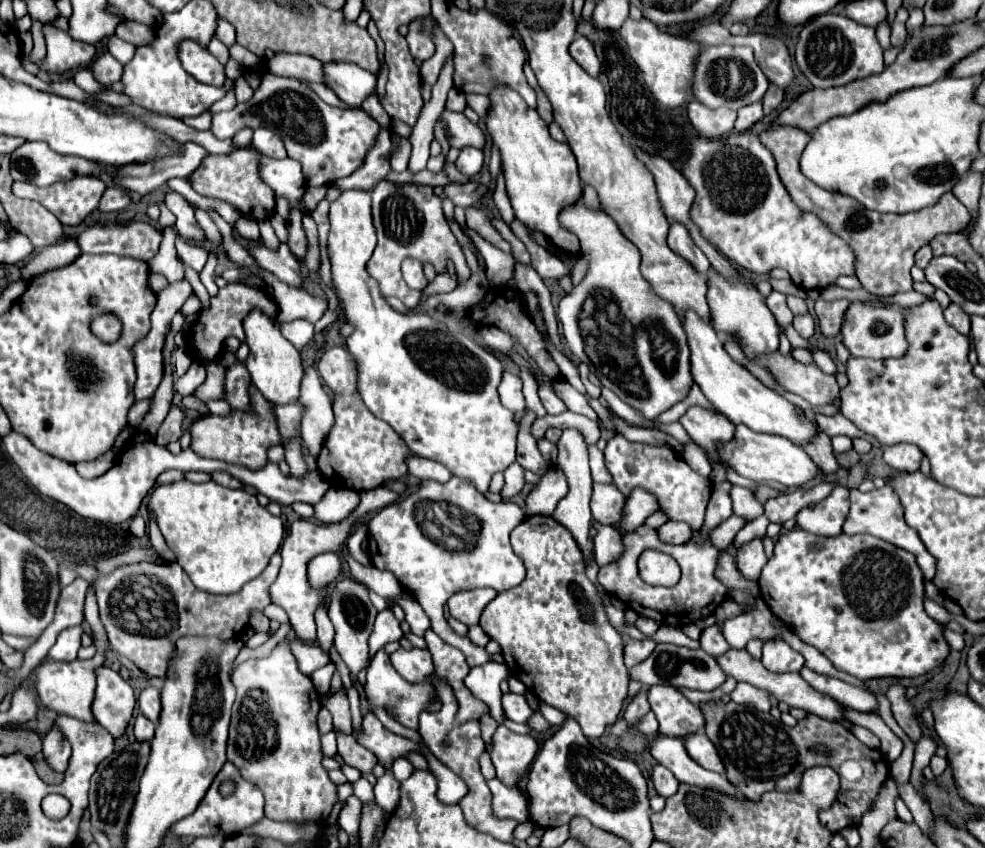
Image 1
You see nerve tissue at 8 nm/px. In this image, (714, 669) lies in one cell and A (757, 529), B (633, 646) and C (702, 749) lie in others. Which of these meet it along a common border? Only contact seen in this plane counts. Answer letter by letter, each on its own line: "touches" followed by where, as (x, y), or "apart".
A: apart
B: touches (645, 658)
C: apart

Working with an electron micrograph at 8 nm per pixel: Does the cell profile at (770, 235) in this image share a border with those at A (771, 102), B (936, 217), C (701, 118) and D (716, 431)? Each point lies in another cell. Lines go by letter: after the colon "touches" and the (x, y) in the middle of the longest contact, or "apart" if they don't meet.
A: apart
B: touches (806, 209)
C: touches (715, 137)
D: apart

